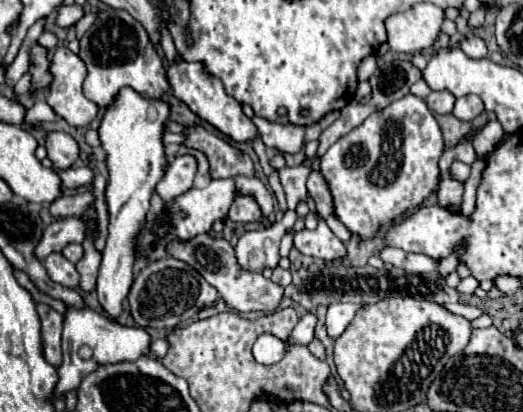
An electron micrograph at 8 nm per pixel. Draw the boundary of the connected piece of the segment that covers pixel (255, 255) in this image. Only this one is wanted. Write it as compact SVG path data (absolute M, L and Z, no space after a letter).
M286 211L284 219L276 221L272 227L244 233L236 245L238 263L244 269L250 269L256 273L262 273L262 269L266 267L274 269L280 261L280 255L278 255L280 239L288 229L292 229L296 219L298 219L296 211Z

